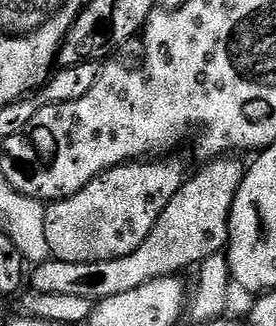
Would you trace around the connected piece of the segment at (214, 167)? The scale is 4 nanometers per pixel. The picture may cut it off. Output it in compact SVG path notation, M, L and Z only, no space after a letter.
M234 155L210 159L195 177L187 176L172 203L160 211L160 219L156 219L156 227L152 227L148 239L132 255L100 263L40 261L33 266L34 274L29 274L29 288L40 295L72 295L97 303L112 299L112 295L136 291L136 287L144 287L152 279L185 274L185 269L193 270L210 256L221 254L230 240L232 203L247 170L238 160Z

